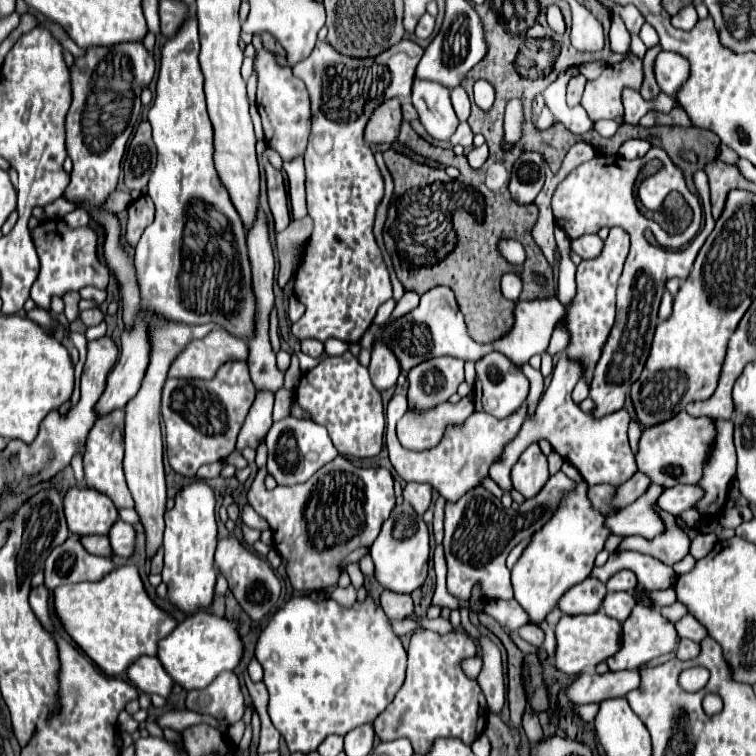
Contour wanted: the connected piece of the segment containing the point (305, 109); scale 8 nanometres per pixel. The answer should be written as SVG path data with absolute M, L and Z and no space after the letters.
M254 35L252 41L256 49L254 57L254 69L258 73L258 111L262 117L264 127L264 139L266 145L280 153L284 161L296 159L298 155L304 155L308 137L310 137L310 97L306 91L306 85L292 75L292 69L288 65L280 65L276 55L270 53L262 45L262 37Z

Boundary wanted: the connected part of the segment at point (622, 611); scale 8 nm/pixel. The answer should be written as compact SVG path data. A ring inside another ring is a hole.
M608 593L602 603L602 611L618 621L626 621L634 607L636 599L630 593Z

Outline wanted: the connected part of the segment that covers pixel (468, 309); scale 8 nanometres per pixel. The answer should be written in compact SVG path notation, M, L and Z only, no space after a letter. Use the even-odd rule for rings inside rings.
M406 121L402 125L398 141L408 145L418 155L434 159L434 161L438 161L442 165L454 165L460 171L457 181L472 187L474 191L480 193L478 199L474 197L472 201L484 201L484 211L464 211L464 205L458 205L458 203L464 203L462 201L464 195L450 193L452 189L448 189L448 185L452 187L452 181L449 183L449 176L446 175L444 169L436 169L426 165L426 163L418 163L418 161L406 157L404 153L398 153L396 149L384 151L384 161L386 161L386 165L388 165L388 169L390 169L392 177L394 177L394 197L390 201L388 221L384 225L384 243L386 243L388 253L392 255L398 279L402 281L402 285L408 291L414 289L420 295L426 293L428 289L436 287L436 285L450 287L456 293L456 301L458 301L458 305L460 305L460 309L464 313L470 337L474 341L478 341L478 343L492 343L492 341L502 339L514 327L514 309L516 309L516 303L508 301L500 291L500 279L502 279L504 273L518 271L522 275L524 289L522 289L520 301L540 299L542 291L546 291L546 289L540 289L536 285L534 273L544 273L546 279L548 279L548 287L556 289L552 269L550 269L546 257L542 255L542 251L538 251L538 245L532 241L532 235L530 235L530 231L534 227L534 221L538 217L538 211L528 211L526 205L514 203L514 199L508 195L507 188L502 188L500 191L488 191L486 185L484 185L484 179L480 179L480 183L474 187L470 183L470 176L473 173L471 170L473 169L471 169L464 155L458 157L458 155L452 153L452 149L440 149L440 147L430 145ZM434 181L442 182L438 187L440 195L430 193L430 185ZM432 197L440 197L440 199L432 199ZM436 201L448 201L448 203L444 203L446 205L444 209L448 209L446 221L450 221L450 225L454 227L456 237L458 237L456 247L444 259L442 259L440 249L424 249L426 243L420 243L422 249L416 249L418 247L418 241L416 241L418 239L418 227L424 227L428 223L428 219L430 219L430 217L422 217L426 221L420 221L418 211L430 209L430 205L434 209L434 205L440 205ZM414 203L420 203L420 205L414 205ZM502 239L518 239L524 245L526 261L522 265L512 265L512 263L508 263L506 259L500 257L498 243Z

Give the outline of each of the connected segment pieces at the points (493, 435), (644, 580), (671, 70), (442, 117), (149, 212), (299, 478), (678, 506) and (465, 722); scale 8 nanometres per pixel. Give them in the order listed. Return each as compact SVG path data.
M399 394L392 397L386 409L386 447L390 453L390 461L404 481L428 483L450 503L456 503L462 495L466 495L466 491L482 485L482 481L488 477L490 463L498 461L498 455L502 455L502 447L506 447L506 443L510 443L510 439L518 435L522 423L526 421L526 405L522 405L514 415L500 421L486 413L472 413L464 425L448 427L444 439L436 447L428 451L410 451L404 449L396 437L396 423L407 409L407 397Z
M612 553L610 559L606 561L606 565L602 567L594 567L590 577L598 577L600 581L608 581L614 573L622 571L622 569L630 569L636 573L638 583L642 583L648 591L662 591L674 585L676 573L672 567L662 565L662 561L648 557L648 555L640 555L640 553L622 553L616 555Z
M660 53L656 57L654 73L656 73L656 81L658 81L660 89L666 95L676 97L678 95L678 87L688 77L688 61L682 55L678 55L678 53Z
M414 79L412 103L418 111L420 123L434 139L448 141L454 135L460 122L450 103L450 89L434 81Z
M142 195L128 207L128 225L124 239L128 245L136 245L142 231L154 221L154 203L148 195Z
M288 415L280 421L276 421L268 435L266 435L266 445L268 445L268 473L272 473L278 481L278 485L296 485L308 481L322 465L332 461L338 451L330 443L330 437L326 433L326 427L314 423L314 421L302 421L296 419L294 415Z
M678 485L672 489L664 489L664 493L658 497L658 507L672 515L680 515L686 509L692 509L698 499L702 499L702 487Z
M416 629L408 645L406 681L394 701L374 721L374 731L380 741L408 737L418 755L426 755L440 737L456 737L466 745L472 745L484 731L488 719L482 687L462 669L462 661L476 655L478 643L466 631L440 635L430 629Z

